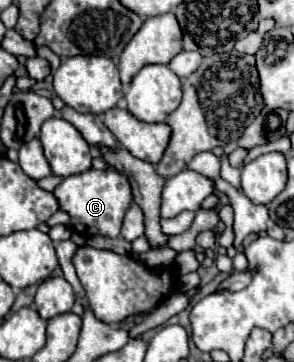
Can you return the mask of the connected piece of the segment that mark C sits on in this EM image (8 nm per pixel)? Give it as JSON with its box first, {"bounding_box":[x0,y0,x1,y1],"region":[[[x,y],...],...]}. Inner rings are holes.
{"bounding_box":[54,168,134,238],"region":[[[90,168],[82,174],[68,176],[56,186],[54,196],[58,198],[60,208],[70,214],[68,226],[74,232],[82,234],[84,238],[90,238],[96,234],[108,236],[108,238],[118,238],[124,214],[130,208],[130,204],[134,202],[132,188],[130,188],[126,174],[122,174],[118,170],[110,170],[110,168],[106,168],[106,170]]]}

